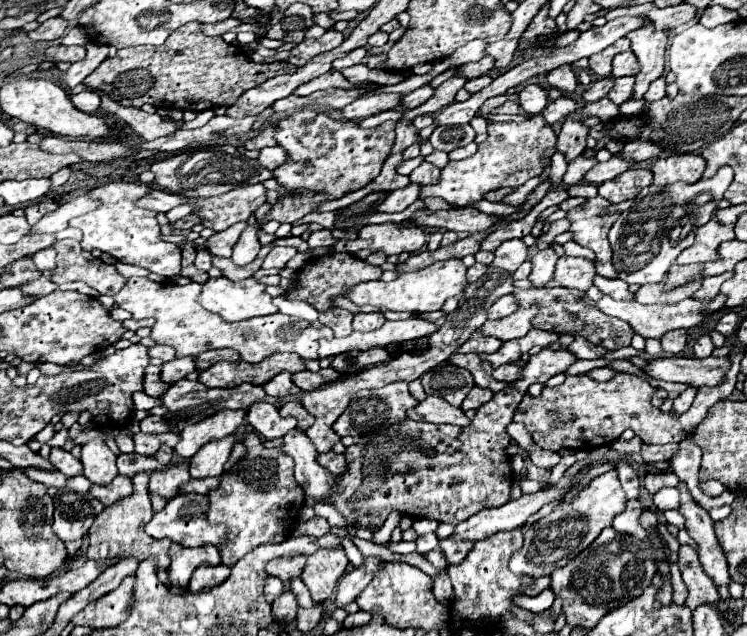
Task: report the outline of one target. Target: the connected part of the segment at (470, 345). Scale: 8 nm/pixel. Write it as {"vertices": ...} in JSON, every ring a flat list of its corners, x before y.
{"vertices":[[472,334,472,338,468,338,468,342,458,350,458,354,492,354,502,346,502,342,498,338,490,338,490,336,482,336,482,334]]}

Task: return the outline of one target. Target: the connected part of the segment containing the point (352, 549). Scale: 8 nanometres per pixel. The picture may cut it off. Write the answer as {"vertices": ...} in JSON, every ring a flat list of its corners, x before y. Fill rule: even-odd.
{"vertices":[[342,538,342,546,344,546,346,556,348,556,348,560,352,562,352,566,360,566,360,564,362,564,362,554,360,554,360,550,352,544,352,540,350,540,350,538]]}

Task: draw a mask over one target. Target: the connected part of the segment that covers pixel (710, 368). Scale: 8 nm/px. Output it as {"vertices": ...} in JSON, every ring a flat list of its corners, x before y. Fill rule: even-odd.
{"vertices":[[660,356,648,360,644,374,664,382,684,382,698,386,716,386,724,380,724,374,730,368,730,360,724,358,682,358,682,356]]}

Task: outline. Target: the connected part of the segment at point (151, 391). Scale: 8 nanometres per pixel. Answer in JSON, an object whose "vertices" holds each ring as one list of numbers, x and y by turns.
{"vertices":[[148,366,146,370,146,394,152,398,164,396,164,390,168,390,166,382,160,382,160,366]]}

